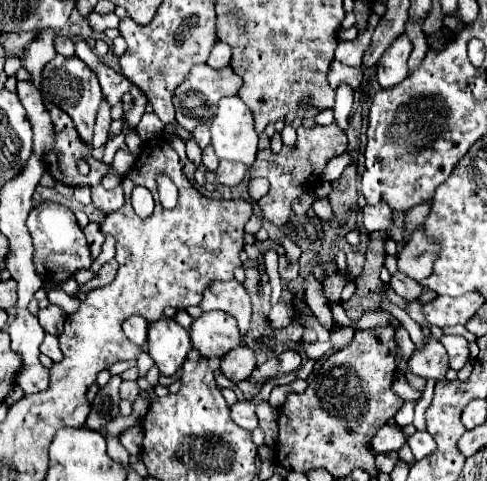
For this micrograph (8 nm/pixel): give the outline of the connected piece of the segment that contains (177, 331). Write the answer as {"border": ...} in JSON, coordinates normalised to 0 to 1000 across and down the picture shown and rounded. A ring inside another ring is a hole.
{"border":[[[331,663],[306,676],[306,705],[302,705],[302,721],[306,721],[306,738],[314,742],[318,759],[326,763],[326,771],[339,784],[351,784],[359,771],[372,767],[372,759],[384,746],[384,730],[392,726],[392,705],[384,684],[376,684],[359,663]]]}

